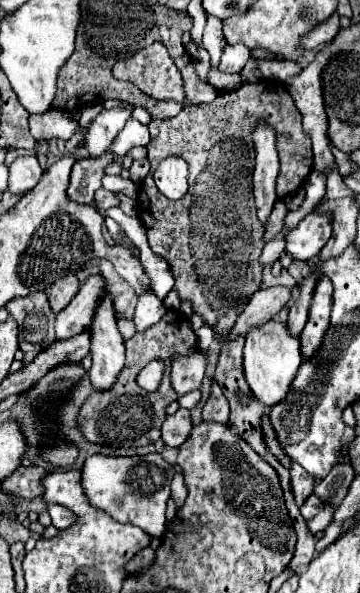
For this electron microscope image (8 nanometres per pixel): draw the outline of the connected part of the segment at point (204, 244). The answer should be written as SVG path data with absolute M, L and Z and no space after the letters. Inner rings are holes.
M262 79L258 83L244 83L236 91L218 93L218 97L208 105L190 105L172 119L152 119L148 129L152 131L152 143L148 145L150 173L142 181L138 191L138 219L146 227L150 249L168 261L174 275L174 291L180 301L188 301L192 311L202 317L202 321L222 337L218 365L216 365L216 383L224 391L230 403L230 425L236 433L254 449L260 457L268 459L280 475L284 499L290 517L294 519L294 529L298 535L296 553L290 561L290 567L308 565L314 559L314 535L308 531L304 517L300 515L298 505L294 503L290 491L288 469L284 469L272 453L264 447L260 433L260 417L264 407L256 403L242 369L242 347L244 337L230 339L230 331L244 311L248 299L262 285L260 253L264 247L264 235L250 235L250 223L254 215L252 203L252 167L254 167L254 147L252 147L252 127L258 119L264 119L276 129L278 135L278 153L280 153L280 175L278 175L278 197L302 187L304 179L312 171L312 143L302 133L302 115L296 109L288 89L280 81ZM170 155L178 155L188 163L188 193L178 199L166 199L154 185L152 173L158 163Z

